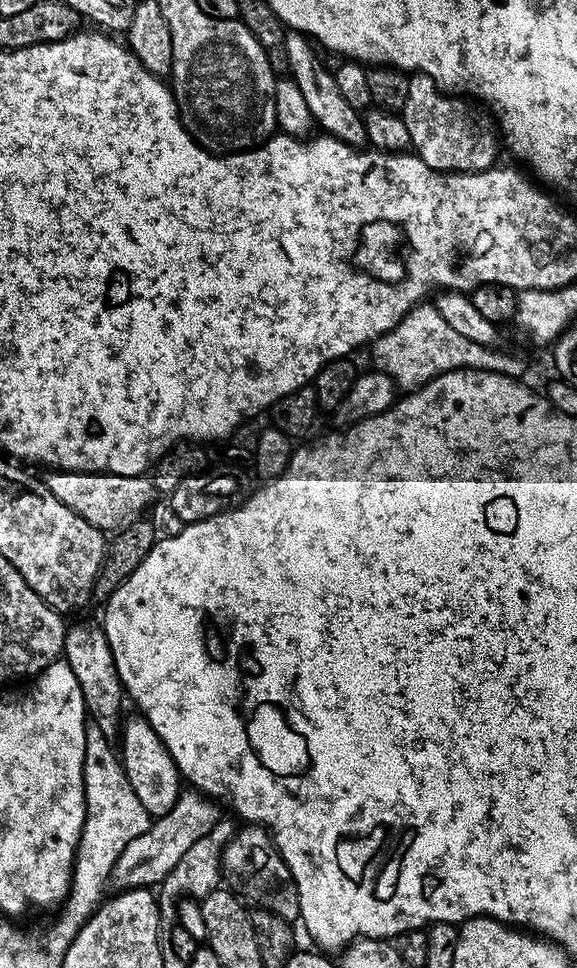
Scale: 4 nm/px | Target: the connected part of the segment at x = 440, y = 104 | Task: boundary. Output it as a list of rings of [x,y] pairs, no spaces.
[[[412,74],[408,81],[410,91],[402,115],[410,130],[411,151],[426,166],[435,172],[484,172],[497,163],[496,151],[502,144],[493,117],[483,107],[441,92],[428,76]]]

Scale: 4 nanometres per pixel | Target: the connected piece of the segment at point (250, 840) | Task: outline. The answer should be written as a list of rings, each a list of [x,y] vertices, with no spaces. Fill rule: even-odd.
[[[259,824],[241,827],[224,847],[220,867],[227,887],[249,905],[265,908],[289,922],[300,920],[300,899],[296,893],[296,883],[292,881],[290,870],[280,857],[280,852],[272,841],[272,834],[267,828]]]

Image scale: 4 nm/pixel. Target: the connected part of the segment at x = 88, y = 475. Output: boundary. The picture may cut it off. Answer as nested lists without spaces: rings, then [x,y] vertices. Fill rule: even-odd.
[[[52,470],[46,476],[50,494],[62,502],[62,506],[70,506],[74,514],[82,514],[90,526],[105,534],[115,534],[121,528],[129,528],[136,520],[145,515],[144,512],[158,499],[156,487],[147,475],[123,476],[113,472],[69,472]]]

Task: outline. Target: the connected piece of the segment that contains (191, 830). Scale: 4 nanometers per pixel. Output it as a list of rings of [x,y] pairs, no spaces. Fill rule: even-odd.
[[[197,789],[182,792],[170,811],[155,817],[146,832],[128,842],[111,870],[109,885],[120,892],[161,885],[191,846],[220,823],[222,813],[218,807],[215,801]]]

